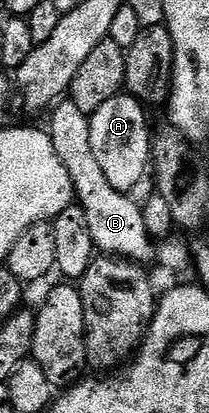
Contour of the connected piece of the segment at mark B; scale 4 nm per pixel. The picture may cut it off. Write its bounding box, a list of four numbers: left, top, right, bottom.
[49,100,155,264]

